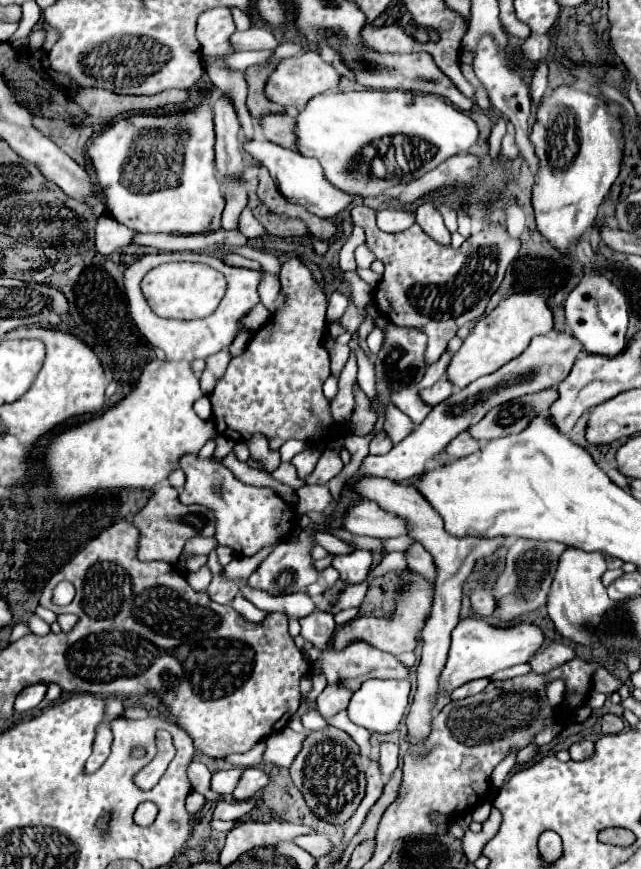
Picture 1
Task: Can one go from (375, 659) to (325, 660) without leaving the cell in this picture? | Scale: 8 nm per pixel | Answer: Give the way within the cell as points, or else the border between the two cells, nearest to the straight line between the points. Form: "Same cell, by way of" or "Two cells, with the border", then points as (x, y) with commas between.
Same cell, by way of (350, 654)

